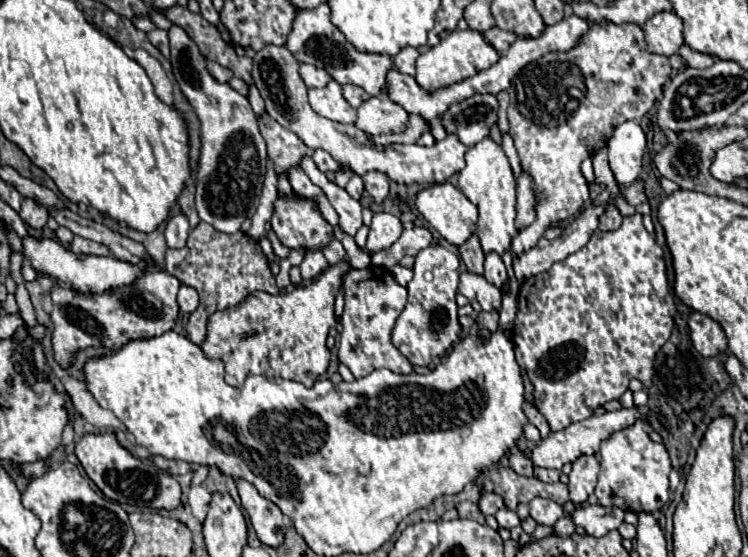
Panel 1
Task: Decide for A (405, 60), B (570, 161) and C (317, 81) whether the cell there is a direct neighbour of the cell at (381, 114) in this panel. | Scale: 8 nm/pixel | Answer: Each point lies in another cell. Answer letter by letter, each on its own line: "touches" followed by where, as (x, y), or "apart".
A: apart
B: touches (396, 103)
C: apart

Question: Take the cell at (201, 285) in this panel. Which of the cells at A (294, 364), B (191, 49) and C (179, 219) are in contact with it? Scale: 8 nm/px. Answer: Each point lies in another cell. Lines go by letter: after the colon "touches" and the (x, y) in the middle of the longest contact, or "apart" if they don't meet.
A: touches (234, 305)
B: touches (219, 230)
C: touches (181, 245)

